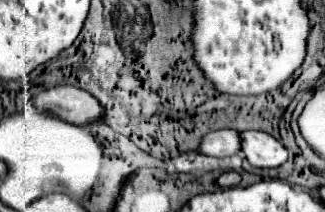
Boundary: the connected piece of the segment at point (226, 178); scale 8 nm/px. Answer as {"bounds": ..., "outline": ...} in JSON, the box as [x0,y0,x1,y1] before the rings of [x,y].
{"bounds":[217,171,241,187],"outline":[[[227,171],[227,173],[221,173],[221,175],[219,175],[217,185],[219,185],[219,187],[237,187],[239,181],[241,181],[239,173],[235,173],[235,171]]]}

